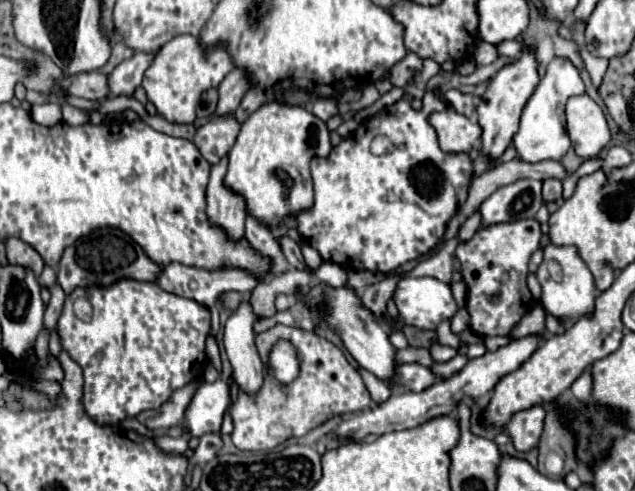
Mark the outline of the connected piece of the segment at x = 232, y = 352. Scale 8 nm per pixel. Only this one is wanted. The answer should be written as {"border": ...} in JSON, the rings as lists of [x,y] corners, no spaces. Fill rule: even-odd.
{"border":[[[246,302],[226,320],[226,330],[224,330],[226,354],[234,368],[232,378],[240,386],[240,390],[248,390],[248,394],[260,390],[262,382],[262,362],[260,356],[256,354],[254,330],[252,330],[254,320],[256,314],[252,312],[252,306]]]}

